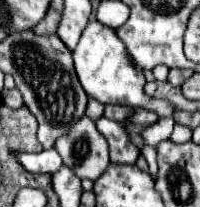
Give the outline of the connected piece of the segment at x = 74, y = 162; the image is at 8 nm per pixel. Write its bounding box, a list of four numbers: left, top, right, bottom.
[55,118,109,180]

